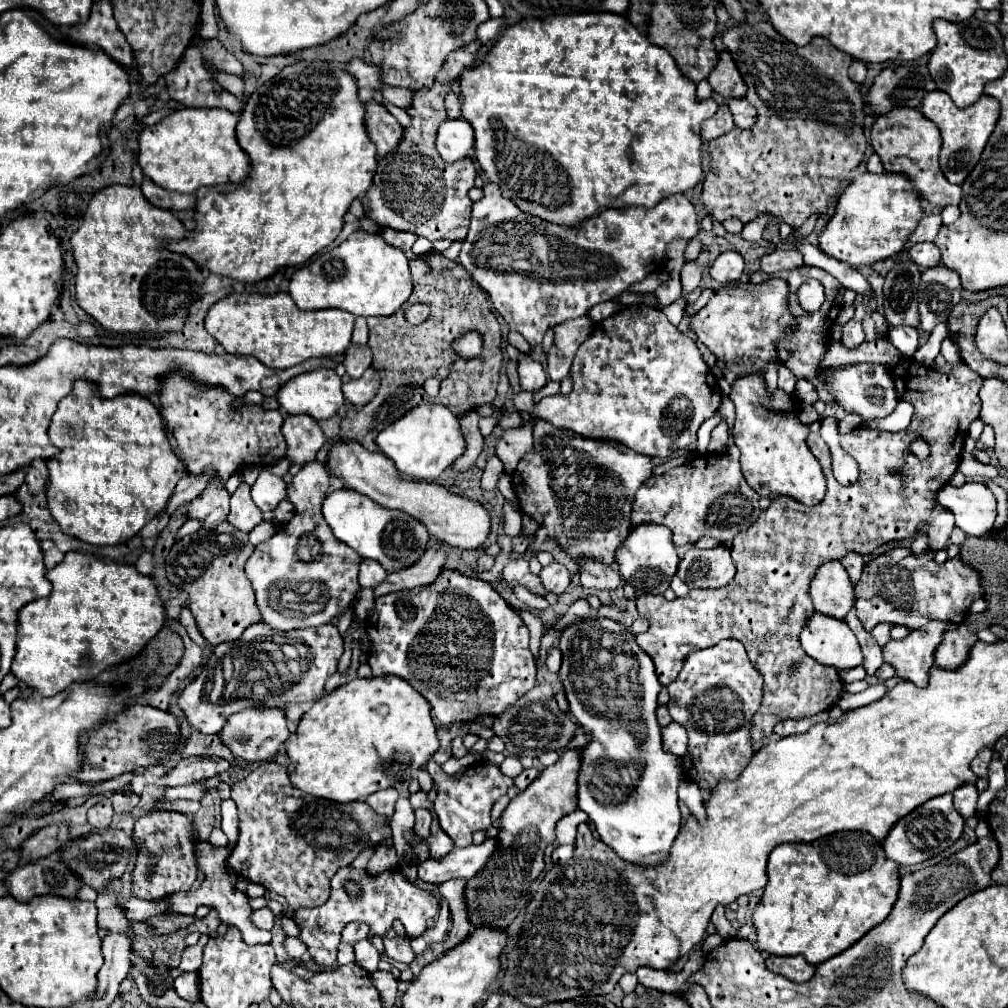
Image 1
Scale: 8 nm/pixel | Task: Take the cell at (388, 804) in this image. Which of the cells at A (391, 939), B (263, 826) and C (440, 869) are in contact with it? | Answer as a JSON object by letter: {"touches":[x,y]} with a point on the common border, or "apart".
{"A":"apart","B":{"touches":[375,810]},"C":"apart"}

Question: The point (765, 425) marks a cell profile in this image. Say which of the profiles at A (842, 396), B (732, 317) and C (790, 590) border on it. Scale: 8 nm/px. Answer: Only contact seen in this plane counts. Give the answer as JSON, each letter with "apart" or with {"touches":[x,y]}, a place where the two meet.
{"A":"apart","B":{"touches":[748,374]},"C":{"touches":[823,475]}}

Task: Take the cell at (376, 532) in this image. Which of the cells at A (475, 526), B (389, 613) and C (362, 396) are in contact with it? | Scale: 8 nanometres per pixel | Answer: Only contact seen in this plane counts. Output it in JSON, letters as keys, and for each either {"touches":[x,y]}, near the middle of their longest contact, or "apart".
{"A":{"touches":[392,508]},"B":"apart","C":"apart"}

